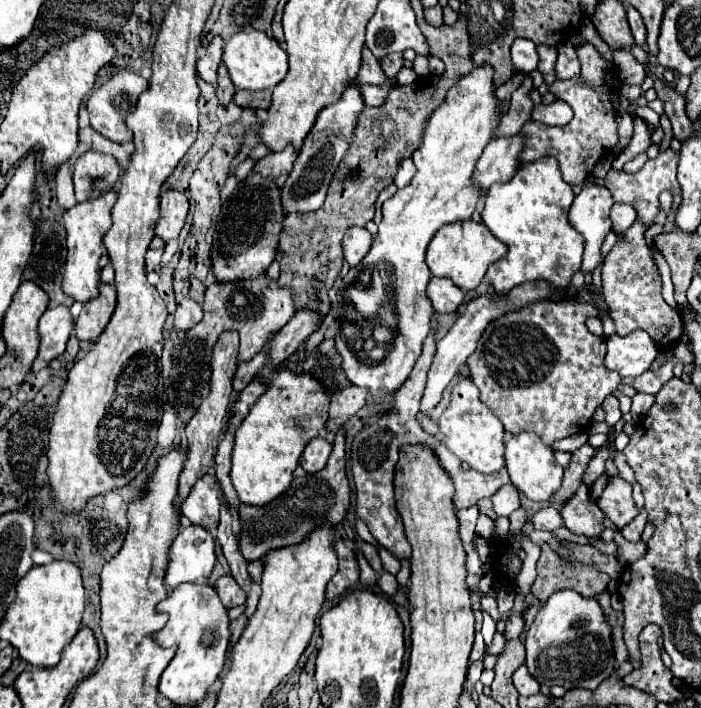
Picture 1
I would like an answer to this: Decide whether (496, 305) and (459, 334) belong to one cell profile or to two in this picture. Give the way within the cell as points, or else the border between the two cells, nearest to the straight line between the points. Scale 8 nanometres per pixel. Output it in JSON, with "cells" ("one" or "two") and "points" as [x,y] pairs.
{"cells":"one","points":[[476,324]]}

